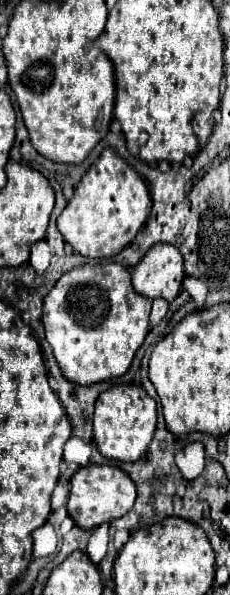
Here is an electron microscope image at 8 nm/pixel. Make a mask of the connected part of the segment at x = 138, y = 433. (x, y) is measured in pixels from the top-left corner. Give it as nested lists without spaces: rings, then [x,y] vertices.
[[[113,385],[109,391],[101,393],[95,403],[93,437],[97,449],[107,459],[117,459],[117,461],[141,459],[147,453],[149,443],[153,441],[155,427],[157,427],[157,405],[143,387]]]

